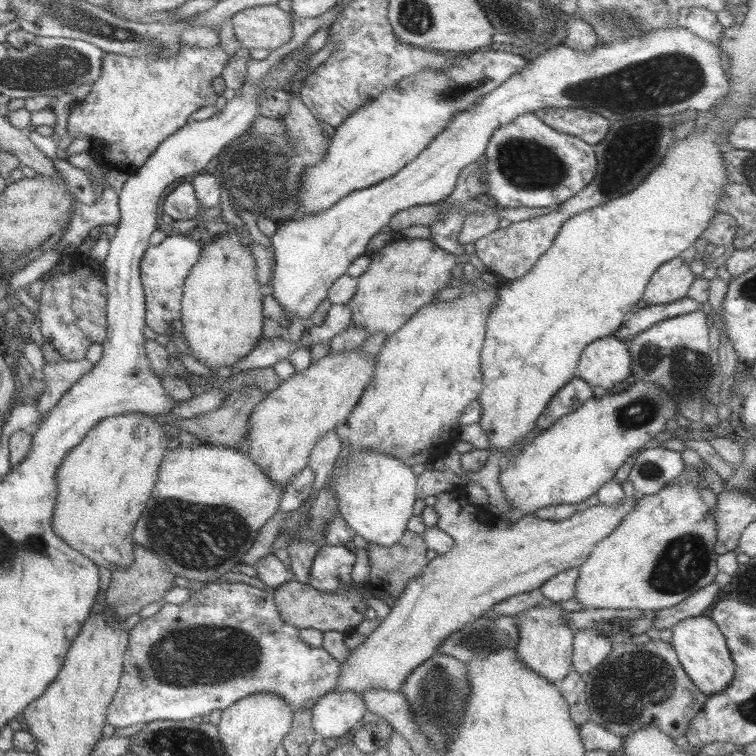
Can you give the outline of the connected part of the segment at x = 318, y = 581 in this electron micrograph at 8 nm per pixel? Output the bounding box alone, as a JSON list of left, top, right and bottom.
[307,546,355,592]

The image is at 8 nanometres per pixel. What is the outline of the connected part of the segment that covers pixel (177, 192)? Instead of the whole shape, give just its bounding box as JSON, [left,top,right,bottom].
[161,183,201,221]

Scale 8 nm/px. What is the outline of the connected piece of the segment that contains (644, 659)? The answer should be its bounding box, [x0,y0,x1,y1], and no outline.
[582,635,705,738]

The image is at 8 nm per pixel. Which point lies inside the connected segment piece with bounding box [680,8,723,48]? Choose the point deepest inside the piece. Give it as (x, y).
(702, 23)

